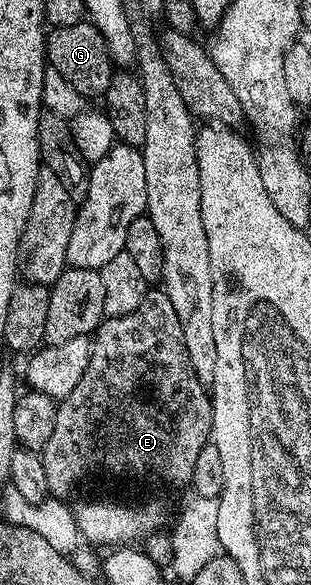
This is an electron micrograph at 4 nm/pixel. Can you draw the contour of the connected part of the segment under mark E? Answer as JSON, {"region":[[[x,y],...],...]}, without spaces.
{"region":[[[165,290],[147,291],[145,298],[132,310],[132,314],[123,316],[112,316],[103,319],[98,326],[98,331],[93,333],[91,357],[88,358],[87,370],[84,376],[77,382],[76,388],[67,397],[60,400],[58,413],[56,414],[56,426],[52,426],[52,438],[42,447],[40,453],[44,474],[48,474],[48,490],[51,497],[66,498],[68,494],[77,486],[81,480],[86,480],[89,476],[94,476],[97,472],[111,472],[114,476],[122,476],[125,472],[135,472],[142,476],[145,472],[151,472],[154,476],[159,476],[166,484],[189,485],[192,478],[192,469],[196,466],[196,454],[204,450],[204,446],[211,439],[210,419],[214,413],[212,398],[208,393],[207,385],[197,380],[193,372],[192,362],[189,361],[188,351],[185,349],[184,332],[180,328],[180,321],[176,318],[175,308],[172,306],[172,298],[168,298]]]}

